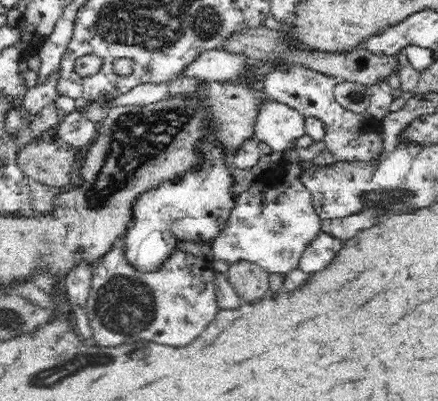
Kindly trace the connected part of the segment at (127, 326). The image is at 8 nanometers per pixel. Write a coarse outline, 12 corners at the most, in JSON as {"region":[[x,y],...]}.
{"region":[[126,244],[91,267],[100,346],[192,342],[219,309],[206,258],[135,272]]}

